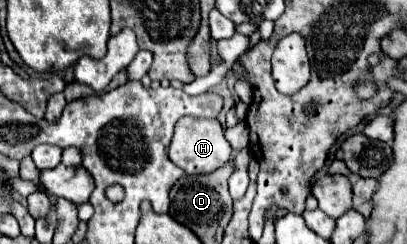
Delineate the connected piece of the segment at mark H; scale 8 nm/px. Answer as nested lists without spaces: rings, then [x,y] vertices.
[[[182,117],[180,123],[176,123],[176,131],[170,143],[170,161],[184,169],[188,175],[196,173],[212,173],[220,169],[224,163],[232,159],[232,147],[224,139],[222,125],[218,119],[198,119],[198,117]]]

